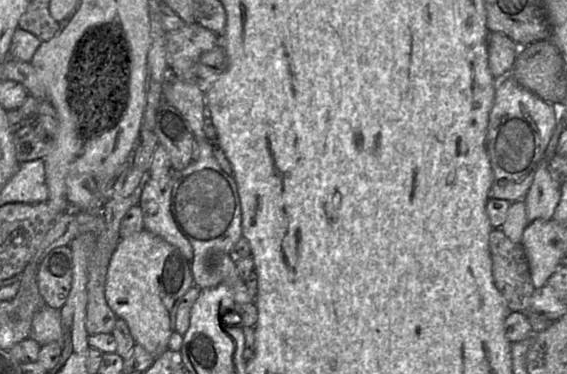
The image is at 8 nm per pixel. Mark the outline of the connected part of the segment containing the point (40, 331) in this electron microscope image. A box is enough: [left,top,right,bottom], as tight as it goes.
[29,305,62,346]

